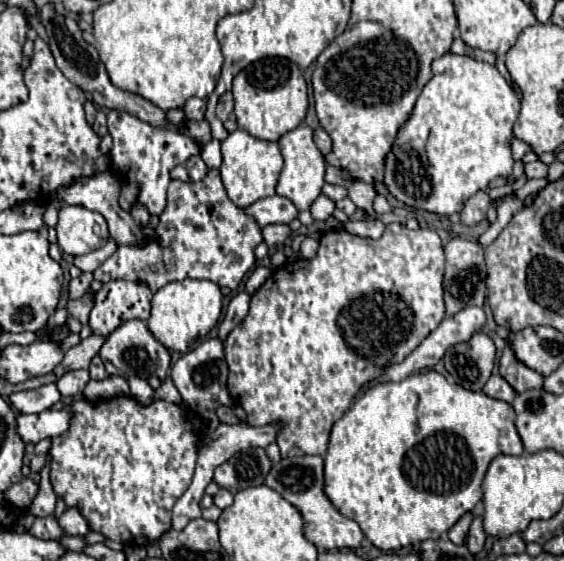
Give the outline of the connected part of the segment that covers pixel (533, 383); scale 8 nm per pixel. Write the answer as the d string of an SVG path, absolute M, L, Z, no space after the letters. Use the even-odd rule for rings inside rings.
M506 343L506 349L500 359L500 375L514 387L516 393L524 393L528 389L540 389L544 385L544 377L534 369L520 363L512 351L512 345Z

